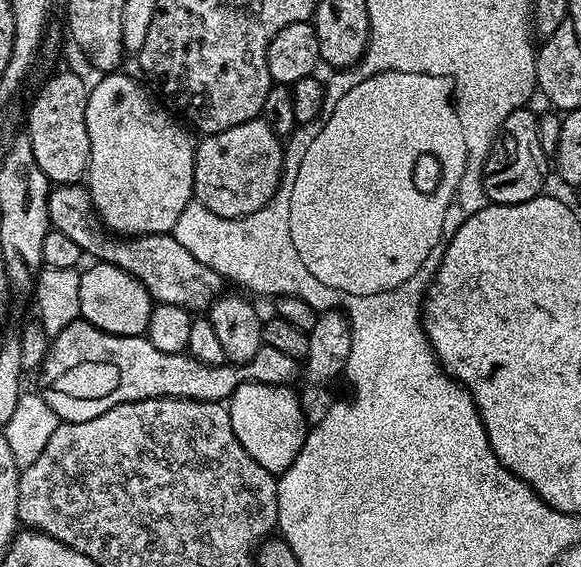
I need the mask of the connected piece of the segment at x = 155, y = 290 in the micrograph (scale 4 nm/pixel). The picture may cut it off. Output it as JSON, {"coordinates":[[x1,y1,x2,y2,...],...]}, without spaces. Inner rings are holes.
{"coordinates":[[77,183,55,186,48,197,48,213,53,230,72,237,72,241,76,241,76,245,80,245,82,252,91,260,110,263,127,271,143,285,154,303,180,305,185,311,202,313,223,294,222,276,208,269,208,265,196,261,196,257,192,257,192,253,188,253,188,249,184,249,173,234,119,237,115,232,107,231,94,210,90,192,85,186]]}

